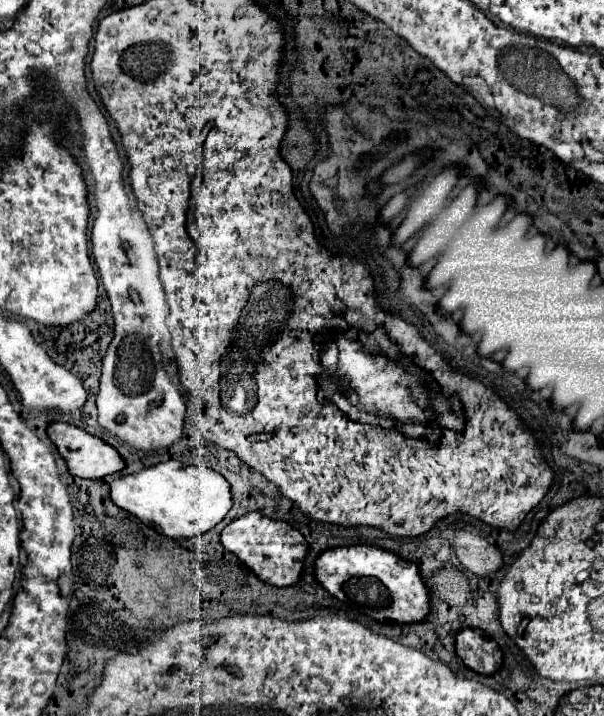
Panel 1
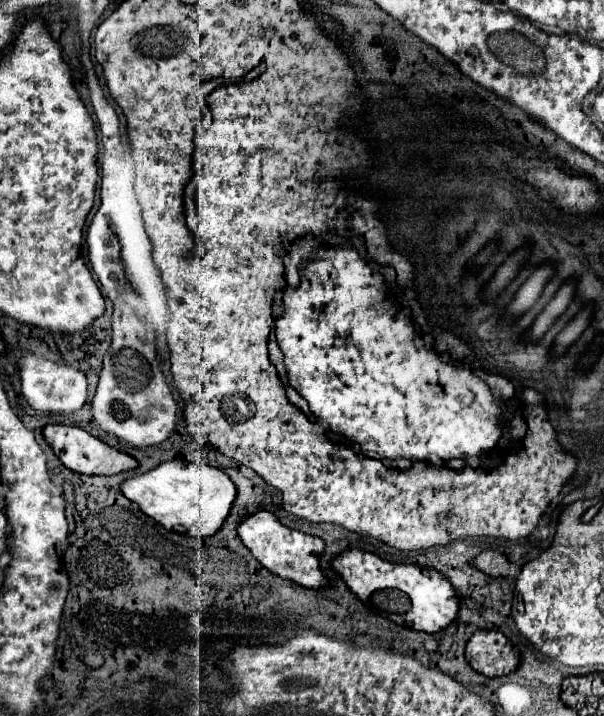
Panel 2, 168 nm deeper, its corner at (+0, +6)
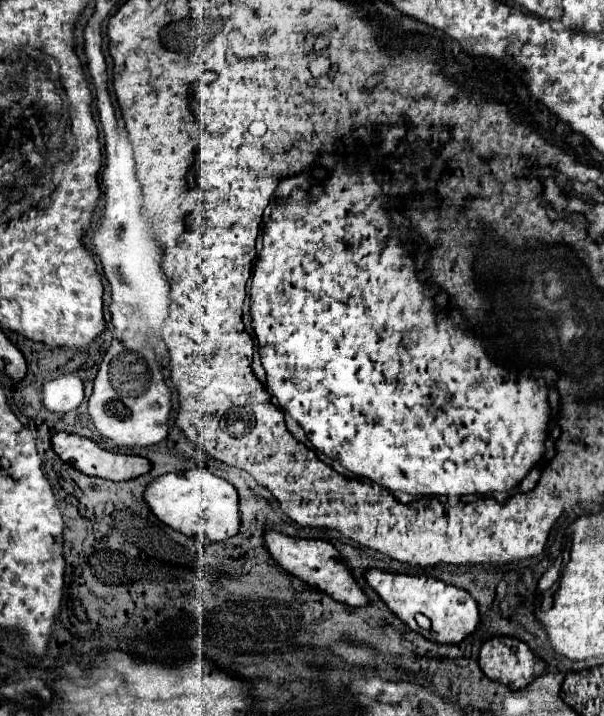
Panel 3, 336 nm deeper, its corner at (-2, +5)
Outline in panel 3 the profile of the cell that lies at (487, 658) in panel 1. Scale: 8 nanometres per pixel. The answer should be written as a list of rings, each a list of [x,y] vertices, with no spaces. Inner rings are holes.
[[[492,637],[488,639],[478,655],[478,665],[484,671],[484,675],[492,681],[504,683],[510,689],[522,689],[526,687],[530,681],[534,681],[538,675],[542,675],[546,671],[546,665],[542,659],[536,659],[536,655],[530,651],[530,647],[518,639],[512,637]]]

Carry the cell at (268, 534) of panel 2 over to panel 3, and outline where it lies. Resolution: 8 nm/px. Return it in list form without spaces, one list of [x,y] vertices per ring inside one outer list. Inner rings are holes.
[[[266,529],[264,531],[264,543],[268,553],[272,555],[272,559],[290,575],[302,579],[304,583],[328,593],[334,601],[358,607],[358,605],[366,605],[366,597],[362,593],[362,589],[356,585],[356,581],[352,579],[348,565],[344,563],[342,555],[338,553],[338,549],[324,539],[302,539],[302,537],[288,537],[278,533],[276,529]]]

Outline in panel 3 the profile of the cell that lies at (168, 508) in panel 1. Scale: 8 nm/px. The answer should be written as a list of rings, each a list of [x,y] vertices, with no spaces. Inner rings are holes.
[[[204,467],[156,477],[146,487],[144,501],[150,505],[150,509],[162,523],[184,535],[200,535],[208,537],[210,541],[226,541],[234,537],[240,527],[238,493],[234,485]]]

